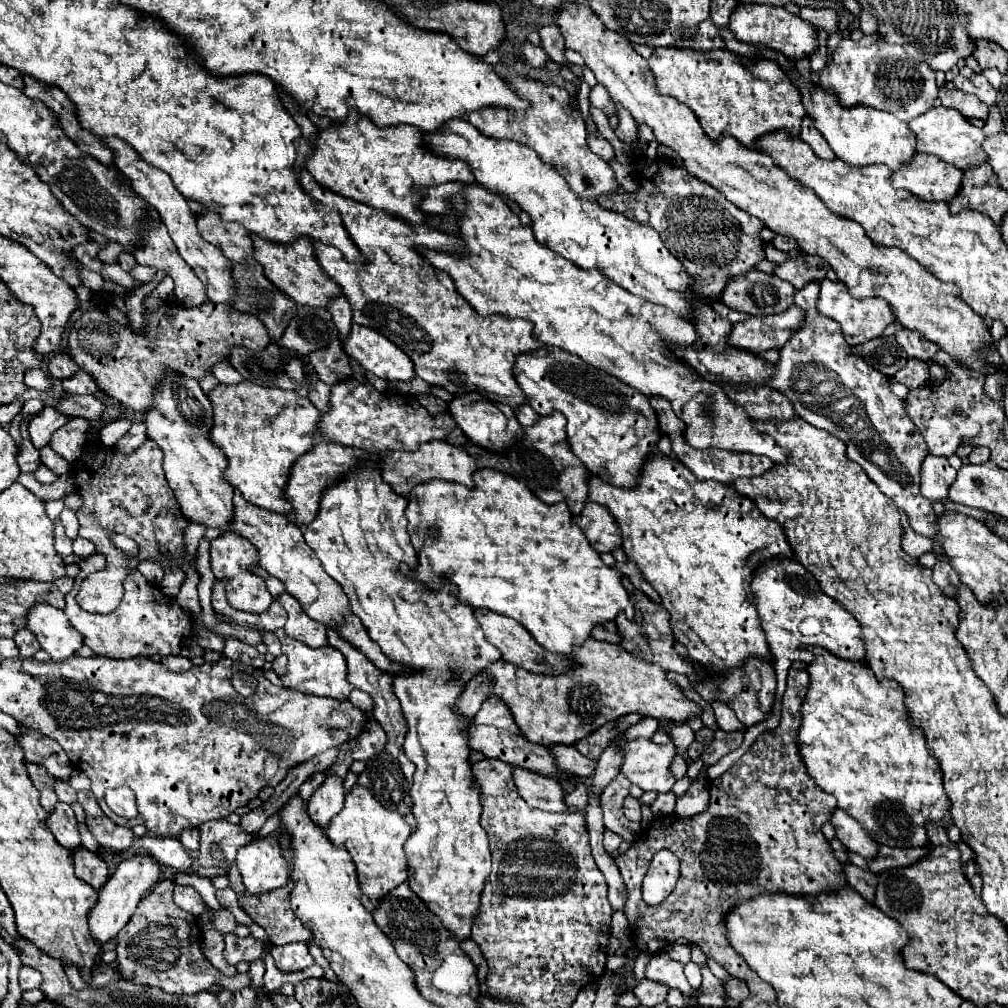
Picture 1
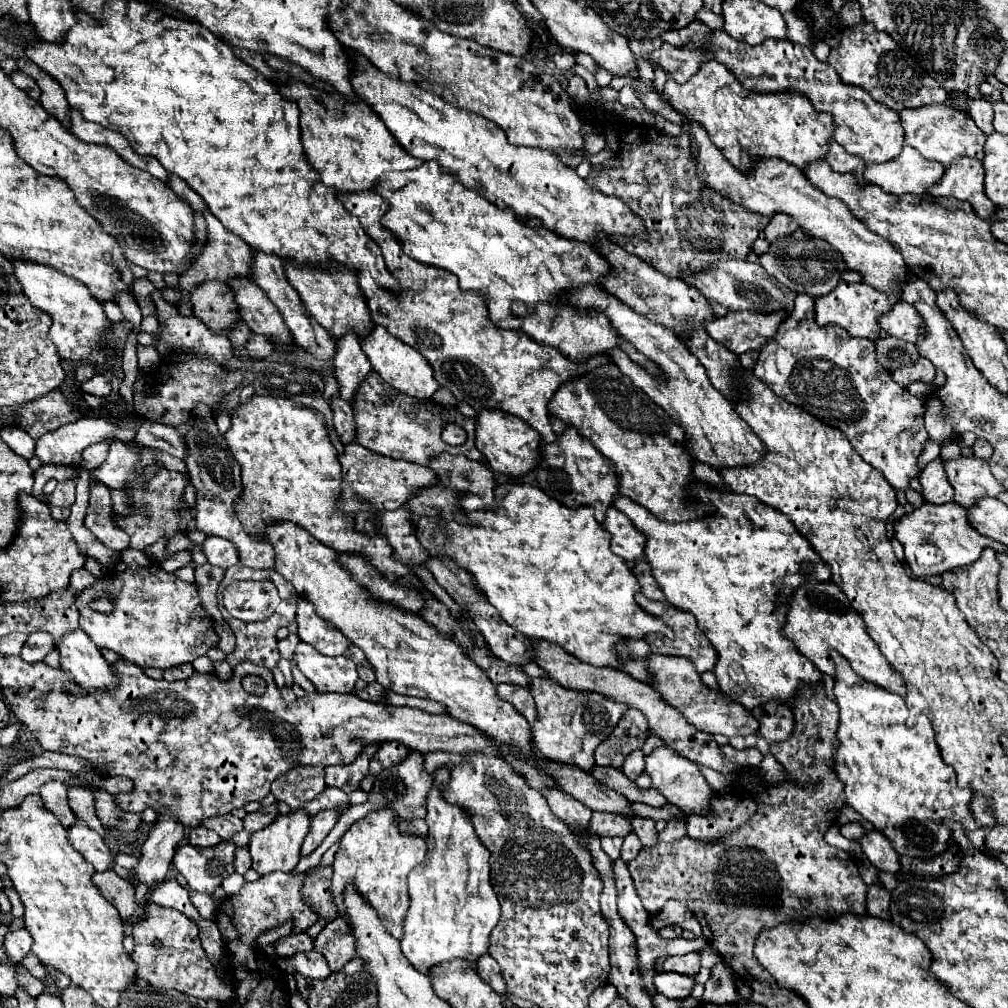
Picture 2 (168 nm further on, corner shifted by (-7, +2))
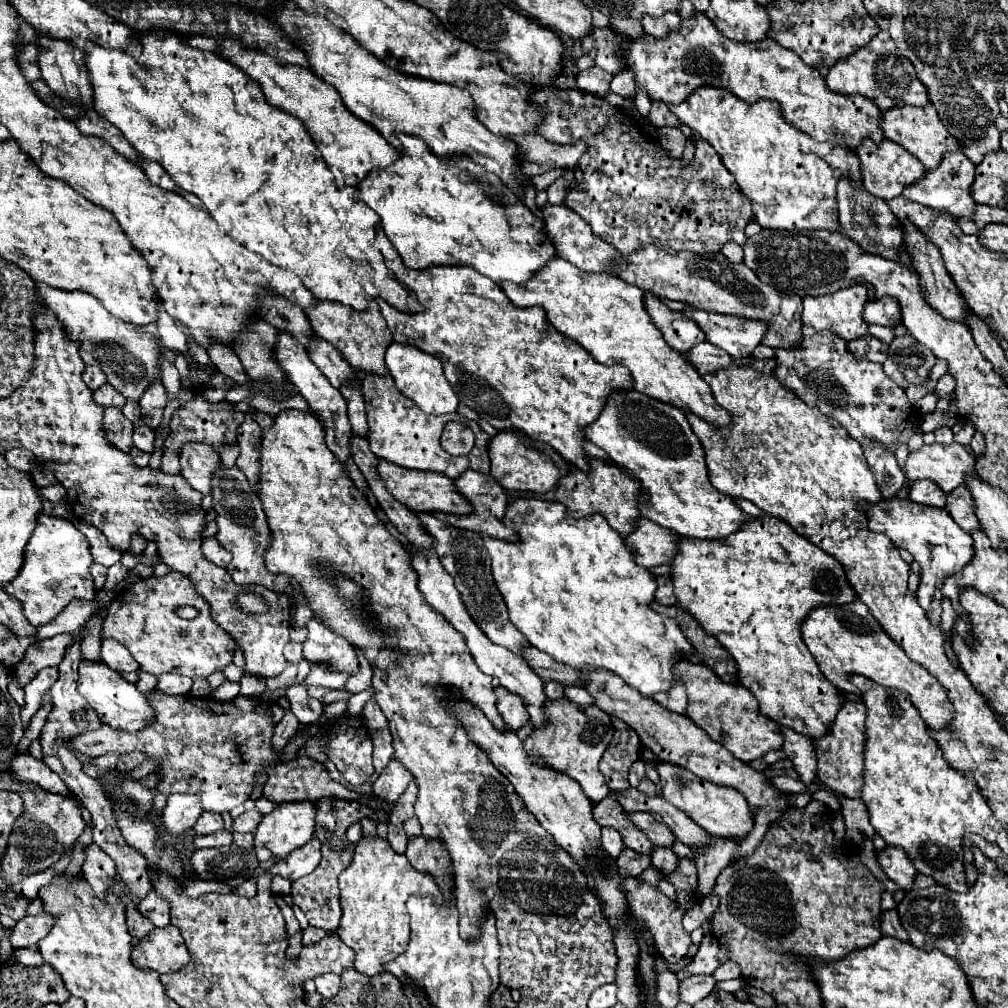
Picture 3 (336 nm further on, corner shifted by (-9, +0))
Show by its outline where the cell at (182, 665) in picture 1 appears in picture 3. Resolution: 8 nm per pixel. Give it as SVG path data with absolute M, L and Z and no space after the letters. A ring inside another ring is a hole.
M161 676L157 678L157 690L159 692L165 692L165 694L187 694L191 690L191 684L189 678L183 678L183 676Z

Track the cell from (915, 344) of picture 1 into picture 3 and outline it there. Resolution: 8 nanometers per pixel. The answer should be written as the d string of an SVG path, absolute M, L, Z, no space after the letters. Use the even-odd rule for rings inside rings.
M883 296L883 298L873 298L869 300L869 304L865 304L865 312L863 312L863 320L867 324L879 324L879 326L889 326L895 328L895 322L901 324L901 308L897 304L897 300Z

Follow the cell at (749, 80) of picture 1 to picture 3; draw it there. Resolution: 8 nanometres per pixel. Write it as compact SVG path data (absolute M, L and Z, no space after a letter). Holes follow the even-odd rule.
M697 88L689 96L689 100L669 106L669 110L693 130L693 134L705 142L709 142L715 152L721 156L725 168L735 176L741 192L751 200L753 216L761 228L785 228L785 230L839 230L837 220L837 180L841 176L853 176L853 180L861 180L859 158L841 144L835 142L817 142L805 132L787 124L781 116L781 110L771 100L759 100L757 104L745 104L737 100L731 92L723 88Z

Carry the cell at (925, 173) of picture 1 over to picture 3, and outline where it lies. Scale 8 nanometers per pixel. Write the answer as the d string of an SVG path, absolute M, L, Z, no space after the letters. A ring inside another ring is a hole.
M865 140L861 148L855 148L859 160L861 160L861 172L863 172L863 184L867 192L873 192L873 196L881 196L881 200L891 200L903 192L905 186L913 184L915 180L925 176L925 166L917 162L915 156L911 156L905 148L899 144L893 144L889 140L881 144L873 144L871 140Z

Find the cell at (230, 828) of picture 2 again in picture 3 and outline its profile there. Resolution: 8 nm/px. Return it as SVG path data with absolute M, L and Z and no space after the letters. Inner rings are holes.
M203 812L193 826L195 834L211 834L211 832L217 832L221 828L223 828L223 818L217 816L215 812Z

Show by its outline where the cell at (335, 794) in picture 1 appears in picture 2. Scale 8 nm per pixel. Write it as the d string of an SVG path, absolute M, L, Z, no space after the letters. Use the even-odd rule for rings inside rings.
M349 804L339 806L339 810L321 810L317 816L311 818L311 830L309 830L309 834L307 834L307 838L305 838L303 846L301 846L301 856L311 854L323 842L323 838L331 832L331 828L337 824L339 816L345 810L349 810Z

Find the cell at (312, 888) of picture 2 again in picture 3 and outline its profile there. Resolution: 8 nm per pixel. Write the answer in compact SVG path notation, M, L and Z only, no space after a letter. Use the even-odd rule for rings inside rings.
M345 802L343 810L339 812L325 812L325 810L317 810L317 828L315 828L315 836L321 840L321 862L319 866L305 878L295 880L291 886L291 896L293 902L305 912L307 920L311 926L323 928L323 930L337 930L339 926L339 918L341 918L341 906L339 906L339 886L337 886L337 876L351 864L353 860L353 844L347 840L345 830L353 824L359 822L361 818L365 818L365 814L371 814L373 806L369 804L353 804L353 802Z

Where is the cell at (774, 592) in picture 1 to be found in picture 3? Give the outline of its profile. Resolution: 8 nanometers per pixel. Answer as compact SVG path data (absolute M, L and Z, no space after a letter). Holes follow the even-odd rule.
M855 600L853 604L841 608L815 608L803 622L801 632L807 648L815 656L825 678L843 692L853 694L855 686L849 682L849 678L853 674L861 674L881 686L907 692L929 728L945 728L945 724L953 720L953 704L949 704L949 698L945 696L941 684L937 684L937 680L933 680L933 676L929 676L925 668L913 664L913 660L909 660L905 652L901 652L901 648L897 648L897 644L893 644L893 640L885 636L885 630L881 628L881 624L877 624L877 620L873 620L861 600Z

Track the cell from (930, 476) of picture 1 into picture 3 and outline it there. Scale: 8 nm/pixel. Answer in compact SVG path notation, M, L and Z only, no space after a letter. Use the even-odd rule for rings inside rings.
M917 480L909 488L909 500L923 504L923 506L943 508L945 506L945 492L941 492L941 488L937 488L937 484L933 484L931 480Z

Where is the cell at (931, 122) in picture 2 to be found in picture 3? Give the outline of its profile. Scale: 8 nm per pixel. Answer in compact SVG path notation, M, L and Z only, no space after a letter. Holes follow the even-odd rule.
M931 104L921 106L921 108L897 106L897 108L889 108L889 110L881 112L881 130L885 132L887 140L901 144L909 154L913 154L921 164L925 164L927 170L933 170L939 166L943 152L959 148L959 142L941 124L941 120L935 114L935 108Z

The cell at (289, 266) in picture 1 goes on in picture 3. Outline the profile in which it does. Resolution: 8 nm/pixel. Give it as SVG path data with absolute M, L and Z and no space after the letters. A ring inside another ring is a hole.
M317 300L317 304L313 308L307 308L305 314L309 316L313 324L313 332L321 336L323 340L327 340L329 344L333 344L353 368L369 372L369 374L389 376L389 372L385 372L385 348L393 342L393 336L377 304L371 304L371 308L365 312L355 312L353 308L337 304L337 302Z

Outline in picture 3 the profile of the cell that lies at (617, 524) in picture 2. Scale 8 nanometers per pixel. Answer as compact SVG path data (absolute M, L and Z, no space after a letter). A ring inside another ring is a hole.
M639 518L637 520L637 530L625 538L625 544L633 550L635 562L645 566L645 568L671 564L671 558L679 552L679 536L675 532L669 532L667 528L661 528L659 524L653 524L647 518Z

